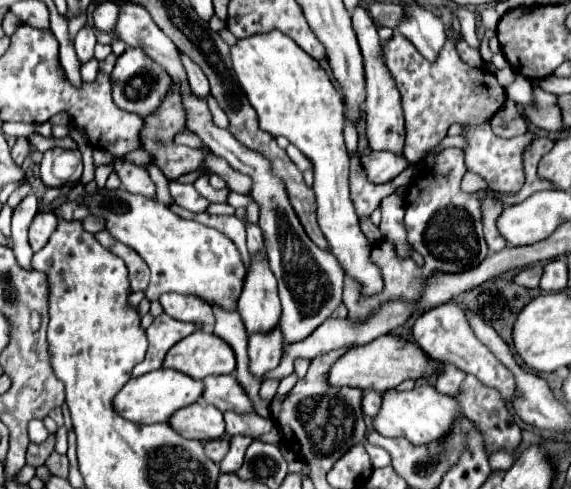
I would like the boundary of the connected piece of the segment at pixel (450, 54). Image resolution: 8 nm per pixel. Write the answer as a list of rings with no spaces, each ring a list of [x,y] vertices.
[[[395,34],[383,44],[385,66],[389,68],[395,86],[401,94],[401,108],[405,118],[405,158],[411,164],[423,160],[425,152],[437,144],[435,138],[443,138],[445,130],[451,124],[461,124],[465,128],[463,138],[467,142],[467,170],[483,176],[489,182],[489,188],[495,192],[517,192],[525,180],[523,152],[537,136],[533,132],[525,132],[523,136],[515,138],[499,138],[491,132],[489,122],[505,102],[505,90],[499,86],[495,74],[489,72],[487,76],[485,68],[473,68],[465,64],[457,54],[455,44],[455,38],[447,38],[435,62],[425,60],[403,34]]]

